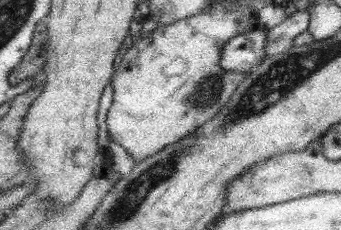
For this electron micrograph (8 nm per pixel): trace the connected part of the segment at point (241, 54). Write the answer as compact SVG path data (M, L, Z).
M261 26L245 34L232 36L221 47L219 68L231 72L248 72L264 58L265 37L266 29Z

